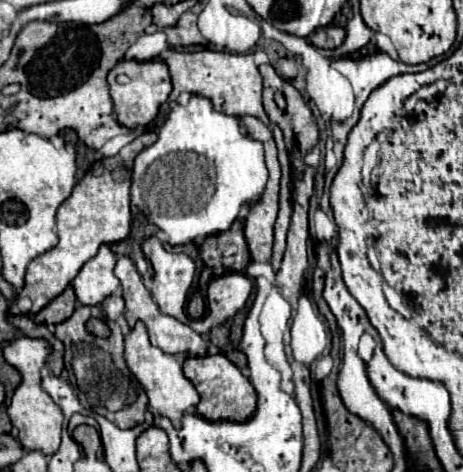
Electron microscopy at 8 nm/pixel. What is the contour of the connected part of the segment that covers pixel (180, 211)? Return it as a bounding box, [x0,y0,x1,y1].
[132,95,268,245]

